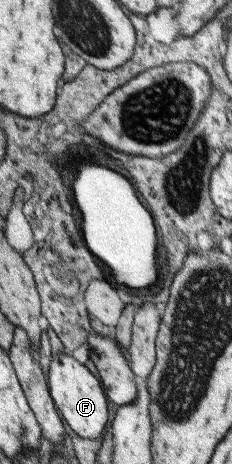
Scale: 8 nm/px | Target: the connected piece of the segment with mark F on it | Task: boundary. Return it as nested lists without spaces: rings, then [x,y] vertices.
[[[64,350],[58,355],[51,355],[49,374],[49,390],[53,396],[61,416],[68,426],[80,438],[98,438],[104,432],[104,426],[108,422],[108,406],[106,406],[106,394],[100,388],[100,382],[78,364],[70,353]]]

